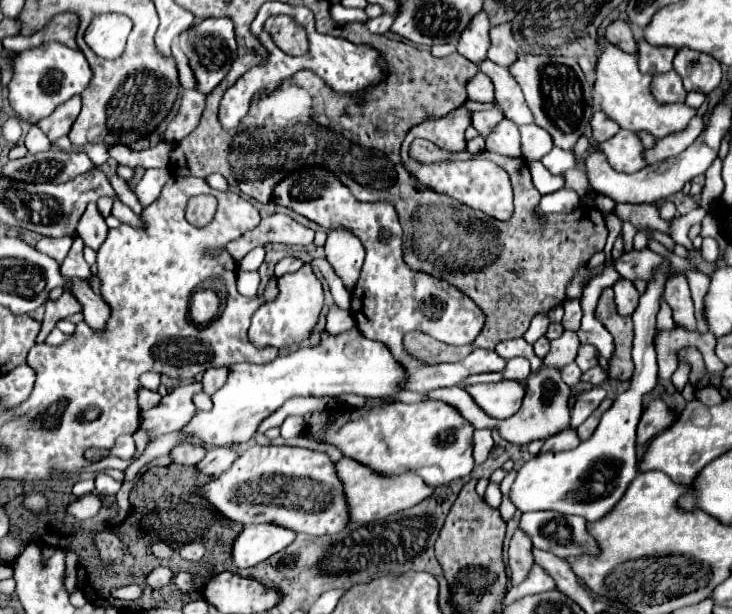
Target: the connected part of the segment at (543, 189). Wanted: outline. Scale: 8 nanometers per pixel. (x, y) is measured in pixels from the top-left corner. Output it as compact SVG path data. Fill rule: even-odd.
M534 160L534 166L530 166L530 174L532 174L532 184L536 186L536 190L540 194L548 194L554 190L562 188L562 176L554 176L550 174L542 162Z

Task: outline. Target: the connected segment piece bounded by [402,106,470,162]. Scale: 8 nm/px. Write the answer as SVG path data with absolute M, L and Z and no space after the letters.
M464 106L452 110L450 114L446 114L440 120L426 120L422 124L430 126L430 130L426 130L426 136L422 136L422 130L418 130L418 126L414 126L416 130L408 132L408 136L402 144L402 162L406 162L406 156L408 156L406 146L412 144L408 140L416 140L416 138L426 138L444 150L456 150L456 152L466 150L464 132L470 126L470 110L466 110Z

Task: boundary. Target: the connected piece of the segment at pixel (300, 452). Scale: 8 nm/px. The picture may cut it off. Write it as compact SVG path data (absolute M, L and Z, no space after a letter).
M250 446L226 472L204 484L200 496L206 498L218 514L242 526L276 524L308 536L324 536L338 534L348 524L344 490L340 478L336 478L334 462L328 454L306 448Z

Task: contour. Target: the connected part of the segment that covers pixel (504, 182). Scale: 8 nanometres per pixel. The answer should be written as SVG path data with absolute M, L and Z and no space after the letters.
M448 160L446 164L442 162L432 162L434 164L434 174L438 172L438 192L448 194L450 198L458 200L460 204L472 208L472 210L480 210L496 220L508 220L512 216L512 186L510 186L510 178L504 172L504 168L500 168L494 162L488 160Z

